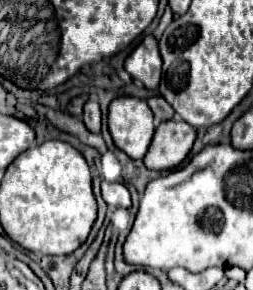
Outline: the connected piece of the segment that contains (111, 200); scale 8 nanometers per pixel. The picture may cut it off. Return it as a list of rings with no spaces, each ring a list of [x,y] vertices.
[[[101,182],[101,196],[103,200],[109,204],[109,206],[115,206],[115,208],[131,208],[131,196],[129,196],[129,190],[121,184],[121,182],[115,182],[115,184],[109,184],[109,182]]]

